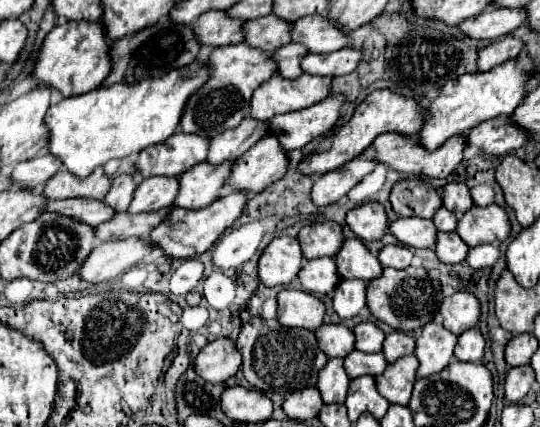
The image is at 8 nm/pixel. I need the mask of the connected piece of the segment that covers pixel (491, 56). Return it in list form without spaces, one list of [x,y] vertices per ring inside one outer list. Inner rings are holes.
[[[504,36],[496,42],[490,42],[488,46],[484,46],[480,52],[478,52],[478,70],[480,72],[486,72],[486,70],[492,70],[494,66],[502,64],[504,60],[510,60],[510,58],[516,58],[520,52],[524,50],[524,44],[512,36]]]

